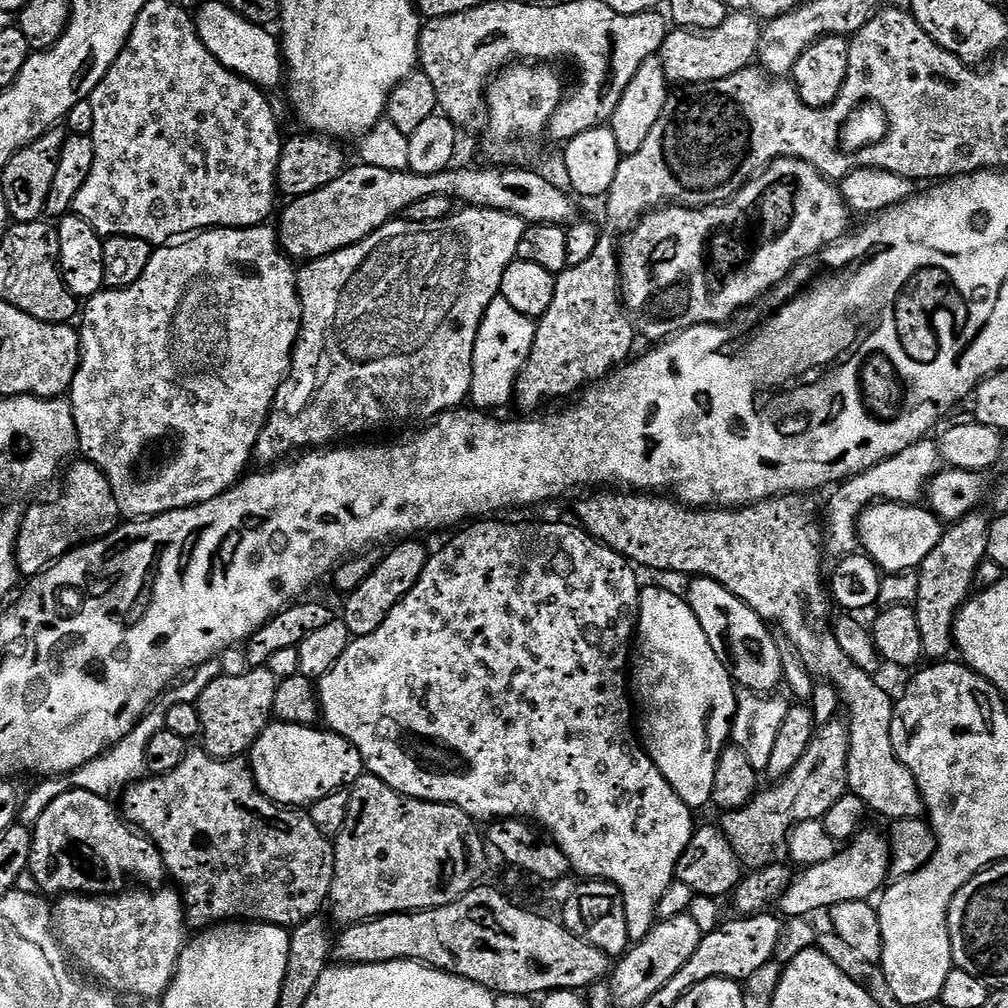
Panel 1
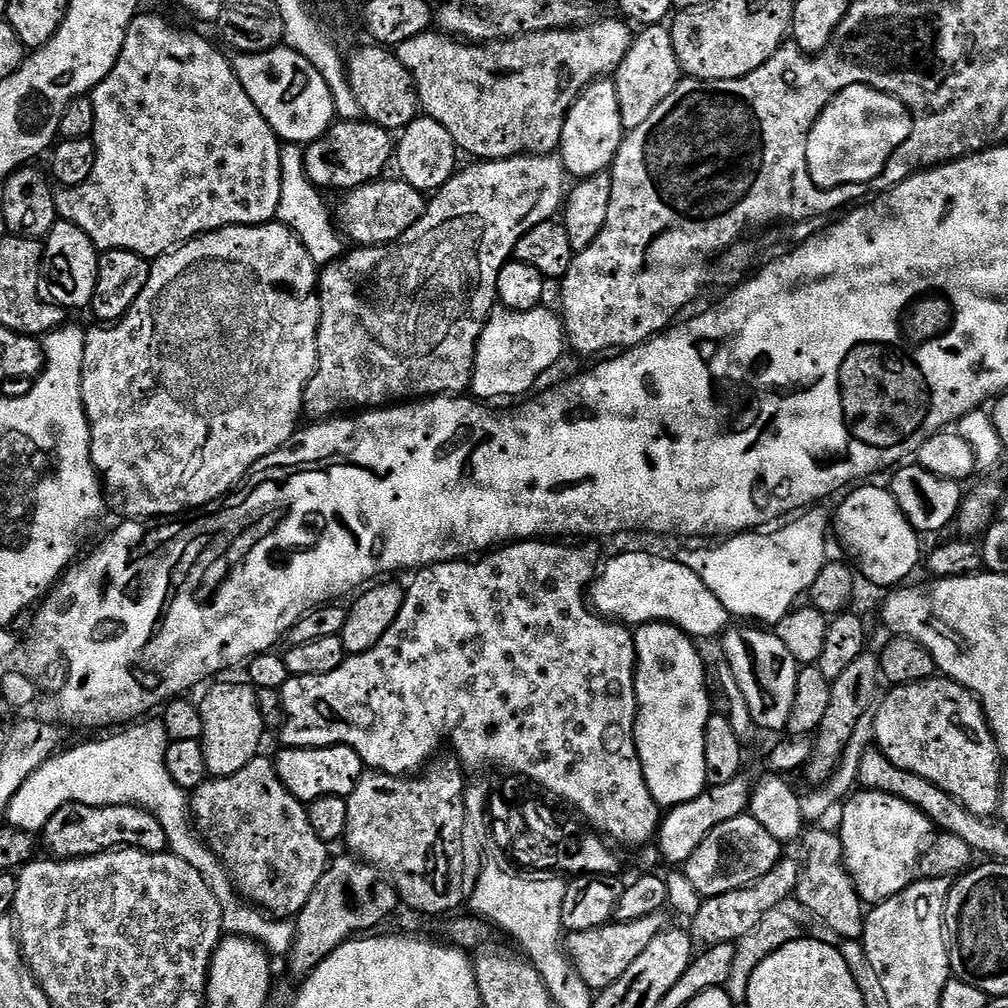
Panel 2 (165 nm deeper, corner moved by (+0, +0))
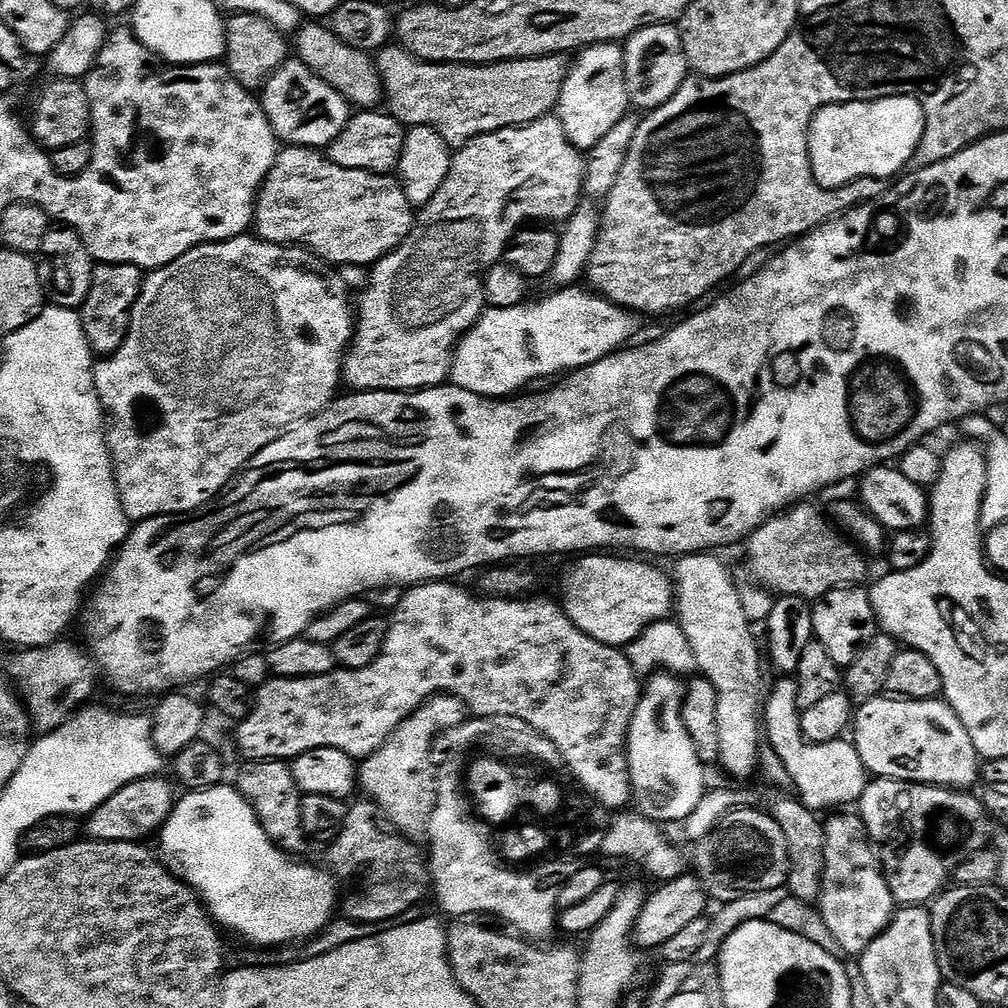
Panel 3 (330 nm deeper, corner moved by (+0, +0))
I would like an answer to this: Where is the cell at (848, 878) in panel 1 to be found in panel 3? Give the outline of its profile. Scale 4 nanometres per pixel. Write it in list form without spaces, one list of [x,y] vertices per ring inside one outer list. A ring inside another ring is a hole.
[[[876,778],[865,783],[864,793],[858,801],[858,814],[864,819],[868,836],[878,849],[892,897],[900,906],[924,906],[935,900],[945,891],[960,863],[968,859],[973,852],[985,851],[990,844],[989,814],[979,795],[968,790],[937,788],[935,784],[909,784],[907,780]]]

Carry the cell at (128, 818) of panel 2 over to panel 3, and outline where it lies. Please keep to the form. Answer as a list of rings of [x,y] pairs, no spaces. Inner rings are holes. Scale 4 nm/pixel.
[[[157,774],[135,780],[122,786],[118,794],[106,798],[102,806],[88,813],[87,835],[93,840],[109,840],[110,842],[144,842],[147,841],[147,836],[155,837],[170,818],[178,799],[177,793],[172,793],[173,781],[163,780],[162,777],[163,775]]]

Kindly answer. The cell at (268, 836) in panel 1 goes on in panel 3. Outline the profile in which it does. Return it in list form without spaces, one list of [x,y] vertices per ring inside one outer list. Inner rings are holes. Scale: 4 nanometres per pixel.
[[[258,760],[245,763],[245,765],[240,772],[238,791],[256,809],[256,817],[259,818],[268,837],[276,841],[285,852],[300,854],[306,843],[300,805],[302,793],[300,787],[294,782],[291,767],[282,760]]]

